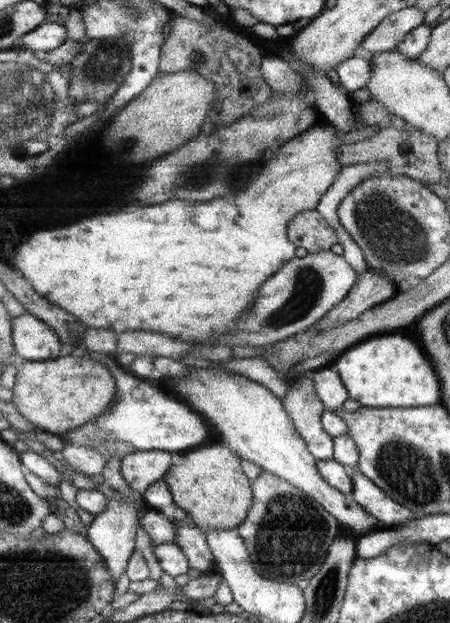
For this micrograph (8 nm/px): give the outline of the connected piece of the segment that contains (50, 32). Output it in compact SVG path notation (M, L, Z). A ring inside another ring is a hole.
M43 23L37 29L21 37L20 48L29 48L37 54L49 52L67 41L65 24Z

